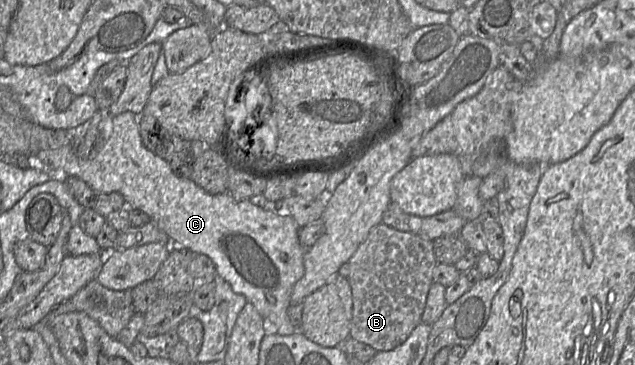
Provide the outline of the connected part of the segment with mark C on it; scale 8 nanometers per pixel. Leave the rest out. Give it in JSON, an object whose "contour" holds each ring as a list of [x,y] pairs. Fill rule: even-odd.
{"contour":[[[128,111],[105,121],[102,124],[101,146],[93,159],[81,159],[71,146],[63,146],[38,152],[32,156],[34,164],[45,171],[53,171],[58,176],[77,177],[97,194],[119,193],[129,209],[140,210],[150,217],[151,222],[167,235],[170,245],[209,257],[215,265],[216,274],[227,281],[235,293],[243,295],[256,308],[266,321],[269,331],[282,336],[296,332],[287,316],[287,309],[291,305],[293,286],[304,274],[303,258],[306,251],[299,243],[300,227],[296,221],[291,216],[264,210],[250,200],[238,201],[228,192],[209,194],[191,178],[178,177],[164,159],[143,145],[138,116]]]}

